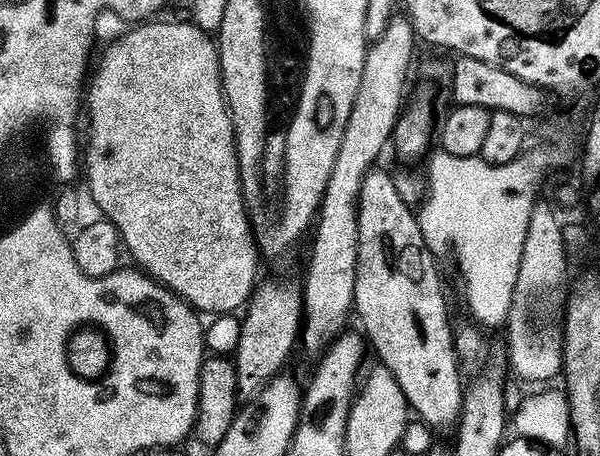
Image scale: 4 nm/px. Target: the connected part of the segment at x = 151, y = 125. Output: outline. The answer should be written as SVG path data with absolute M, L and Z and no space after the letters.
M161 18L153 19L151 22L140 22L132 28L129 32L121 34L117 40L112 40L104 48L104 53L100 57L97 55L94 60L94 67L91 69L90 75L86 80L86 120L88 116L88 141L83 141L82 144L82 176L88 179L87 195L91 201L96 204L99 211L103 213L106 219L115 226L120 234L123 247L130 255L136 259L136 264L141 273L146 276L152 277L158 284L163 284L164 287L170 291L181 296L187 304L192 305L196 309L197 313L205 314L204 312L210 312L209 314L223 314L223 313L235 313L237 310L243 309L248 303L248 297L252 294L252 289L256 287L258 283L258 277L256 277L256 260L258 261L258 249L256 247L256 240L252 236L252 223L248 221L248 208L244 205L244 191L240 185L240 163L236 157L236 129L232 126L232 115L228 113L228 103L224 101L224 83L220 81L220 49L217 41L213 39L207 32L203 32L201 28L194 22L184 20L160 20Z

